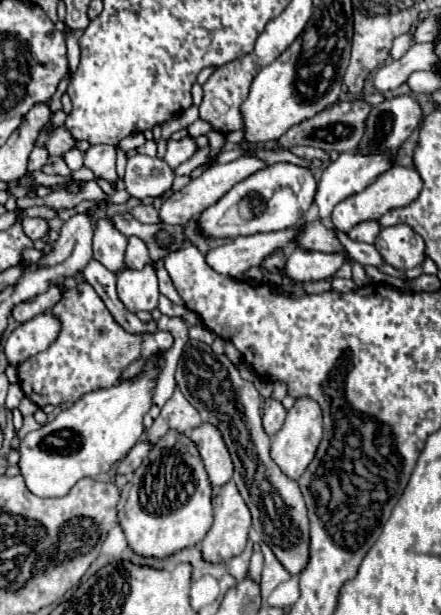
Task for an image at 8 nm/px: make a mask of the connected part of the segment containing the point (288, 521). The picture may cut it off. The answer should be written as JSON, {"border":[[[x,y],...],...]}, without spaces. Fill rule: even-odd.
{"border":[[[197,340],[185,344],[175,380],[185,398],[199,410],[201,420],[221,428],[235,464],[233,482],[251,510],[253,528],[261,540],[273,548],[281,564],[291,574],[299,574],[309,562],[309,518],[305,500],[297,482],[285,476],[269,456],[271,438],[261,424],[261,396],[257,388],[239,376],[239,370],[225,354],[215,354],[209,344]]]}

